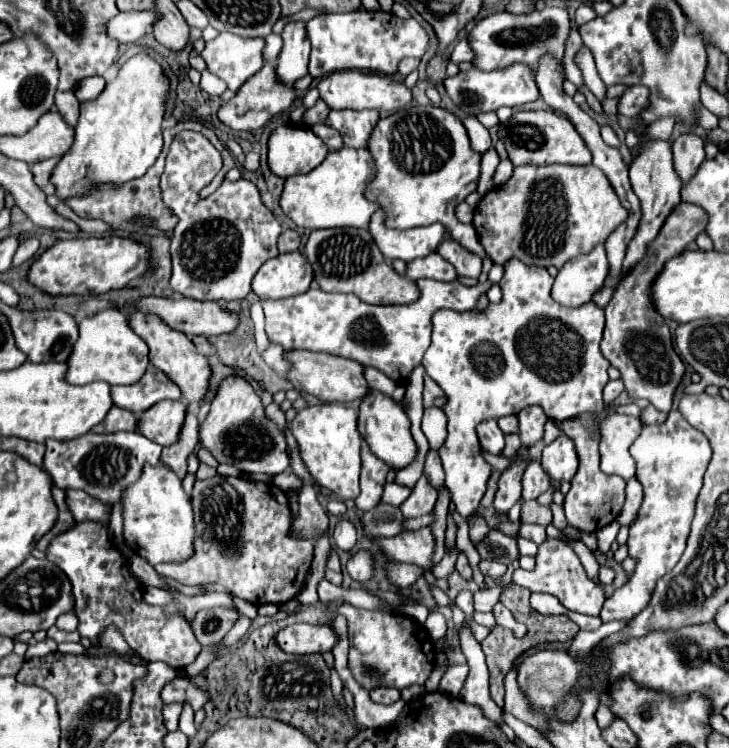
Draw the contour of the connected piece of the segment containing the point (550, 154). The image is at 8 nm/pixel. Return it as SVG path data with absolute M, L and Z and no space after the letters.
M530 110L530 112L514 112L512 118L500 124L498 138L504 142L508 150L508 158L514 166L520 164L570 164L570 166L586 166L592 162L592 154L568 120L568 116L554 112L554 110Z

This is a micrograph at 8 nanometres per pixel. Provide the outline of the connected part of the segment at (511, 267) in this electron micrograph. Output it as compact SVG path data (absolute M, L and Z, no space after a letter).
M516 258L504 264L504 278L500 280L502 300L498 304L488 304L484 310L454 312L438 310L432 316L432 344L426 350L422 364L426 374L436 380L436 384L446 394L446 404L442 406L448 418L448 438L438 450L444 472L446 488L452 494L452 504L462 518L468 518L476 512L490 478L490 464L482 456L482 448L476 436L476 426L484 420L498 420L508 414L516 414L528 406L540 406L544 414L562 424L566 420L578 418L582 414L592 414L598 418L598 412L606 412L602 404L602 390L608 384L608 366L610 362L600 352L600 340L604 330L604 310L594 302L588 302L580 308L566 308L552 300L550 288L554 278L546 268L528 266Z

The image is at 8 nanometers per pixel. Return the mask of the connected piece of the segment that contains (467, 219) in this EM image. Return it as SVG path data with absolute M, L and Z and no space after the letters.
M464 201L456 207L455 214L462 223L470 224L473 220L474 209Z

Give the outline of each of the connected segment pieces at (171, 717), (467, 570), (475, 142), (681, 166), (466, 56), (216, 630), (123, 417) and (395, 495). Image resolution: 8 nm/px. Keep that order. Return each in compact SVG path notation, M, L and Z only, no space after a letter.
M180 702L166 704L166 706L164 706L164 726L166 726L170 732L172 732L172 730L178 730L180 712L182 712L182 704L180 704Z
M462 552L462 554L458 554L460 558L456 560L456 572L462 576L462 578L466 578L466 580L472 580L472 568L470 568L470 564L468 564L468 558L466 558L466 554Z
M466 116L462 122L464 122L466 130L468 130L472 148L474 148L476 152L484 154L484 150L488 150L488 146L492 146L492 144L490 144L490 134L488 134L488 130L478 122L476 116Z
M682 134L680 138L674 140L672 144L672 162L674 162L674 170L684 184L688 184L696 170L700 168L700 164L704 162L704 142L700 136L696 134Z
M460 40L460 42L454 46L454 52L452 52L450 60L452 60L454 64L470 62L470 60L472 60L472 48L468 46L468 42L466 42L466 40Z
M208 608L208 610L200 610L190 622L190 626L196 640L202 646L210 646L210 644L218 644L224 638L224 634L234 626L236 620L238 620L236 610Z
M114 406L108 416L104 418L104 422L100 422L100 426L94 426L92 430L94 432L102 432L102 434L108 434L108 432L120 432L120 430L136 430L138 428L138 416L130 410L124 410L124 408L118 408Z
M396 482L386 484L386 486L384 486L384 498L382 498L382 502L400 506L400 504L410 496L410 492L412 492L412 488L408 488L408 486L400 486L400 484L396 484Z

